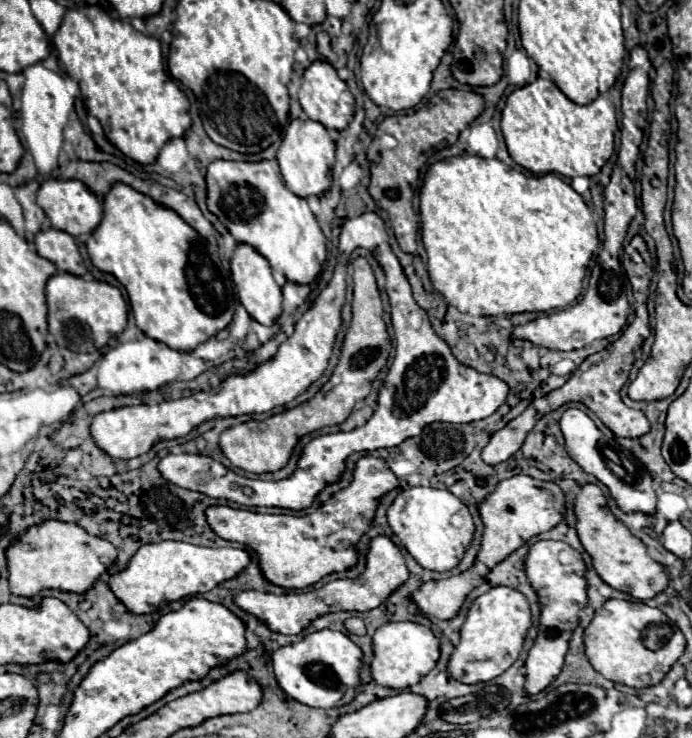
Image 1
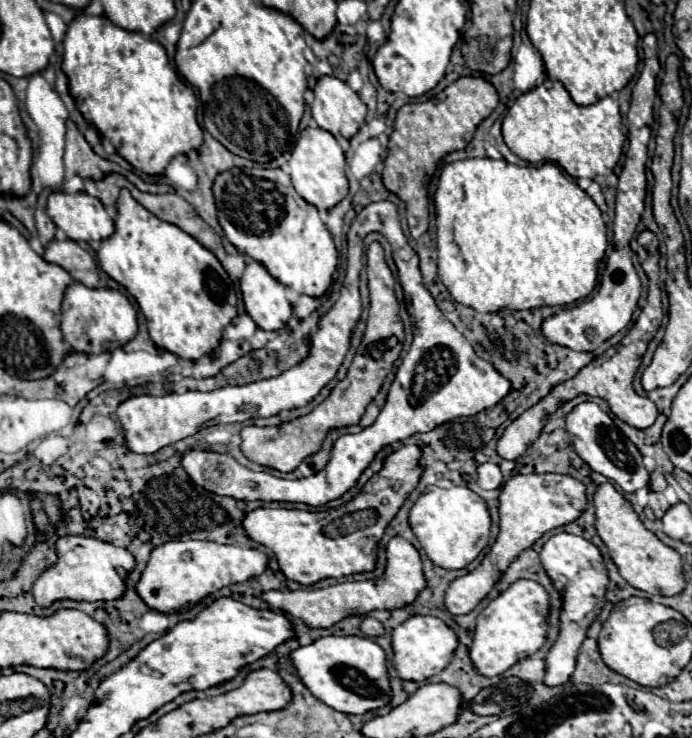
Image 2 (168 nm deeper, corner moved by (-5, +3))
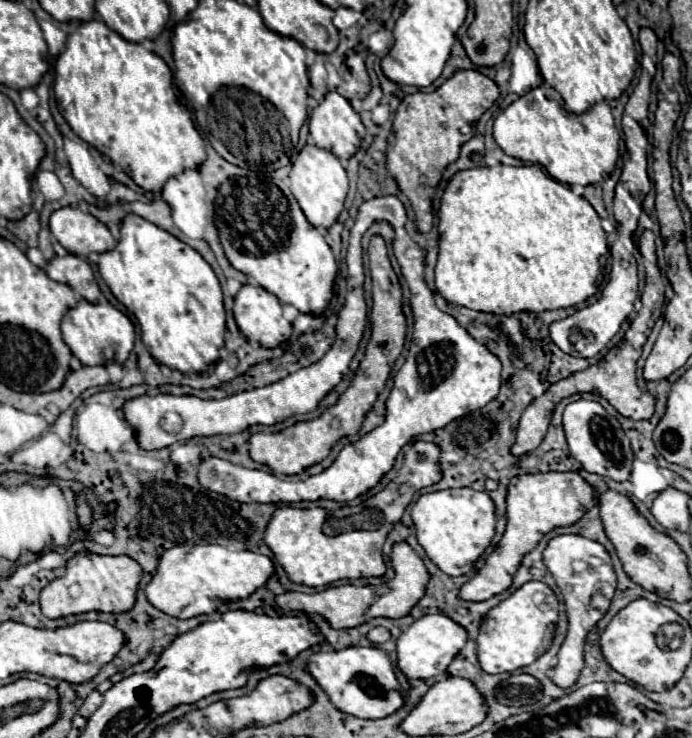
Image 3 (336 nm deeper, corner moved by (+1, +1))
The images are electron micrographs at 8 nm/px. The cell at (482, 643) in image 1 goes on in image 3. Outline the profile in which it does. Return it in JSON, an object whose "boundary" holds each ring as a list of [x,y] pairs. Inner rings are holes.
{"boundary":[[[528,581],[506,601],[490,609],[478,635],[478,661],[486,673],[510,673],[544,655],[558,625],[558,599],[542,581]]]}

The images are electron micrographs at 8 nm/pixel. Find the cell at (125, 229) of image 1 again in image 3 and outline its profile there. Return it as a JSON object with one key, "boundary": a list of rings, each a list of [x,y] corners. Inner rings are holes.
{"boundary":[[[128,215],[120,227],[120,241],[116,249],[100,255],[98,269],[112,295],[138,319],[142,331],[142,343],[148,353],[160,363],[180,373],[202,373],[214,365],[220,357],[220,347],[224,345],[226,315],[222,305],[222,289],[216,273],[202,261],[202,255],[196,253],[190,245],[178,241],[174,235],[158,229],[154,223]]]}

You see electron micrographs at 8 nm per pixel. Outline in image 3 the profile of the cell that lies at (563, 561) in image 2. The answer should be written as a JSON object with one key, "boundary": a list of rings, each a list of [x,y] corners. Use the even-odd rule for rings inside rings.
{"boundary":[[[582,535],[554,537],[544,551],[544,563],[546,563],[548,571],[554,575],[556,583],[566,599],[568,635],[566,635],[564,645],[558,651],[558,665],[556,665],[556,675],[552,675],[552,681],[558,687],[568,689],[578,681],[578,675],[584,667],[586,635],[606,615],[606,611],[612,603],[614,591],[616,591],[616,573],[614,573],[610,553],[600,543],[586,539]]]}

